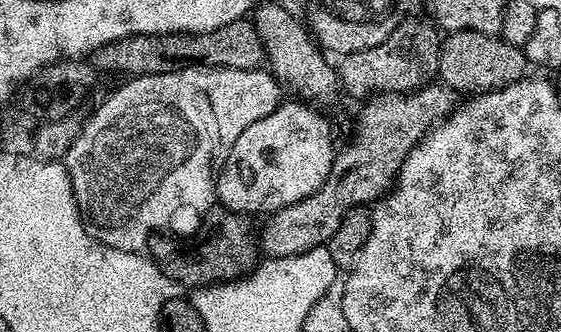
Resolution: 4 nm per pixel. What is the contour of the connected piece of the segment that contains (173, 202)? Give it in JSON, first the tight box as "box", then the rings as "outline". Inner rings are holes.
{"box":[64,63,284,253],"outline":[[[198,63],[193,67],[181,67],[166,74],[131,76],[123,81],[126,82],[86,122],[84,120],[81,122],[78,132],[74,135],[74,142],[71,143],[70,150],[66,152],[64,164],[70,176],[72,191],[78,204],[78,212],[88,222],[94,238],[113,249],[128,251],[129,253],[142,253],[149,246],[151,237],[161,234],[163,231],[175,229],[175,231],[170,231],[178,235],[190,235],[193,234],[197,226],[202,224],[202,218],[215,204],[215,177],[222,167],[222,162],[228,159],[228,155],[232,151],[232,143],[236,143],[236,139],[242,134],[244,127],[272,115],[272,111],[278,108],[283,100],[282,91],[284,92],[284,89],[274,74],[265,68],[228,69],[225,67],[211,67],[206,63]]]}

